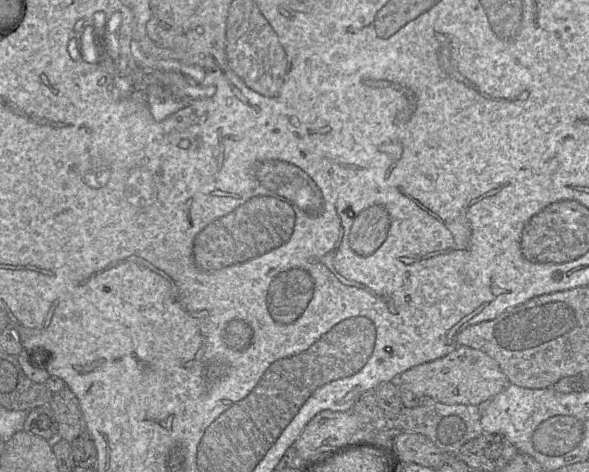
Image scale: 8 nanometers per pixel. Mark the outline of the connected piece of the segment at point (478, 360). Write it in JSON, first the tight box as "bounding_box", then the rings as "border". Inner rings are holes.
{"bounding_box":[399,345,508,405],"border":[[[458,345],[453,351],[430,362],[414,366],[400,374],[399,386],[430,397],[443,404],[479,405],[502,392],[508,378],[497,362],[481,350]]]}

